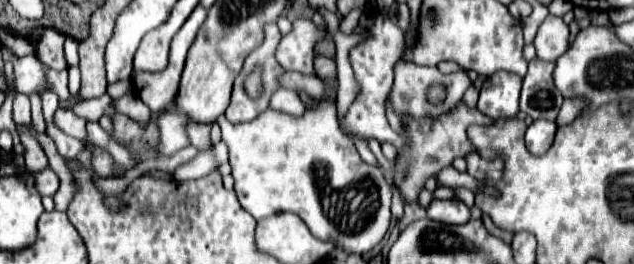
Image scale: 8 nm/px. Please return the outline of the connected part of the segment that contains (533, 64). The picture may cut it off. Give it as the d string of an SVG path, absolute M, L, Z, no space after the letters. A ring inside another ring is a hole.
M537 58L529 62L529 70L527 76L523 78L521 90L521 112L531 116L533 120L537 118L555 120L563 104L563 96L555 88L551 78L553 68L555 68L553 64L539 62Z

